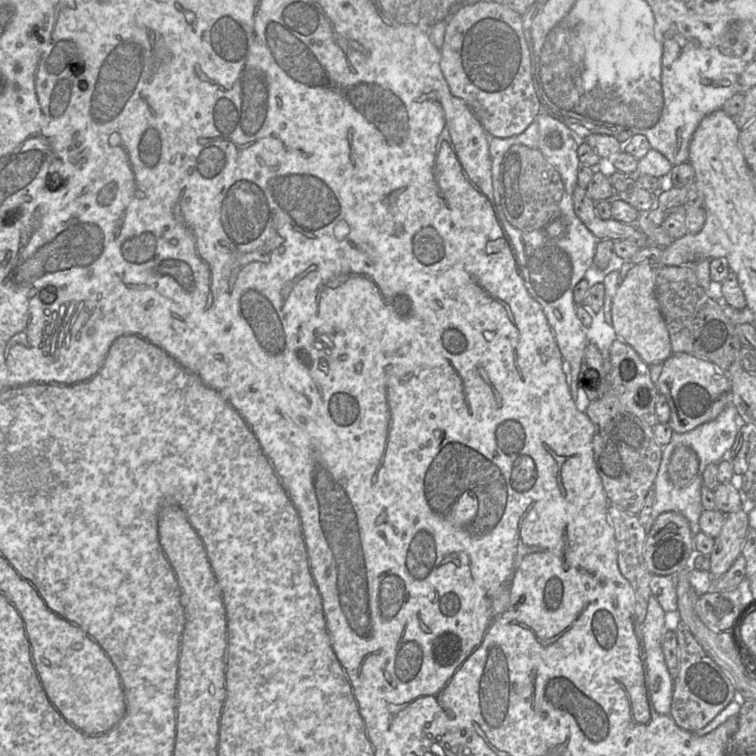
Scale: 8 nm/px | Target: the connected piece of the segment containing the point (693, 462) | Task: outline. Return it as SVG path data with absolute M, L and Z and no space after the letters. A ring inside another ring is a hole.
M685 445L678 446L672 453L668 465L668 475L675 487L686 487L699 471L696 452Z

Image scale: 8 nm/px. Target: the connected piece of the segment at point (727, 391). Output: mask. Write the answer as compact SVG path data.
M674 353L662 364L656 388L669 404L668 424L675 433L688 432L715 419L726 406L732 404L731 380L715 364L687 353Z

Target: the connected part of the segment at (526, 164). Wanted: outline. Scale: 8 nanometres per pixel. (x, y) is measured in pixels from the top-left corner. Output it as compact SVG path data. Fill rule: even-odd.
M511 146L504 155L501 169L499 209L505 219L522 231L543 229L559 216L559 203L564 184L557 170L543 157L538 148Z

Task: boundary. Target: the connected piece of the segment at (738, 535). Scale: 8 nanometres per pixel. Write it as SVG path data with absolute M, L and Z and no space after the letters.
M739 510L725 515L725 522L719 535L714 539L713 551L709 555L709 572L713 577L720 577L741 555L749 528L746 510Z

